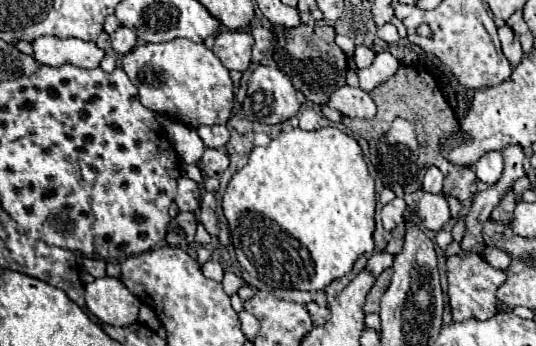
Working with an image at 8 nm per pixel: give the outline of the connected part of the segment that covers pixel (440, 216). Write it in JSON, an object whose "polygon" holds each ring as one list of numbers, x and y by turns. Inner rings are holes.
{"polygon":[[424,193,416,211,418,211,418,217,420,217,422,225,430,231,440,231,450,221,450,209,448,209,448,203,446,203,444,195]]}

